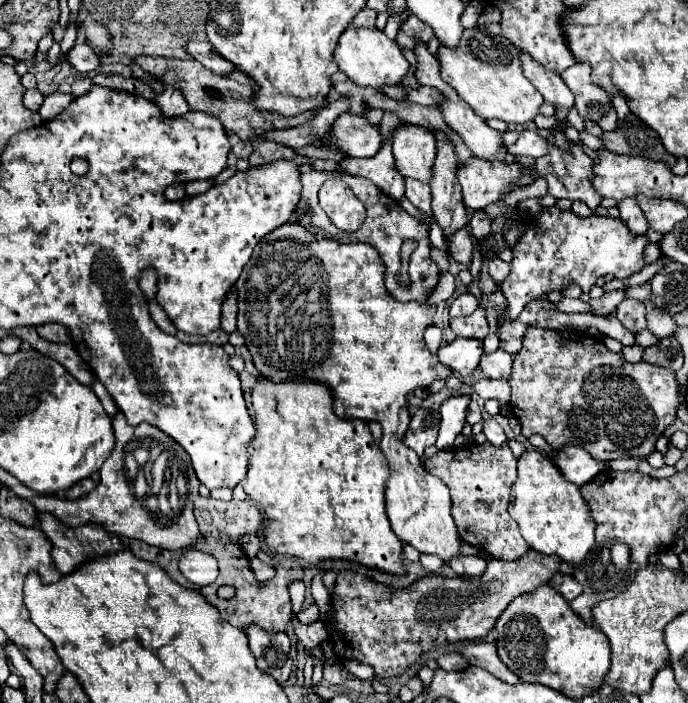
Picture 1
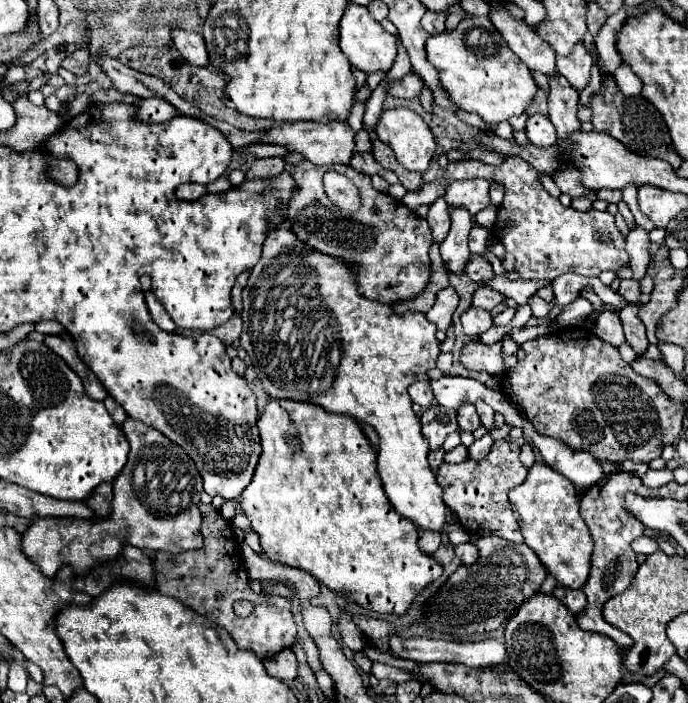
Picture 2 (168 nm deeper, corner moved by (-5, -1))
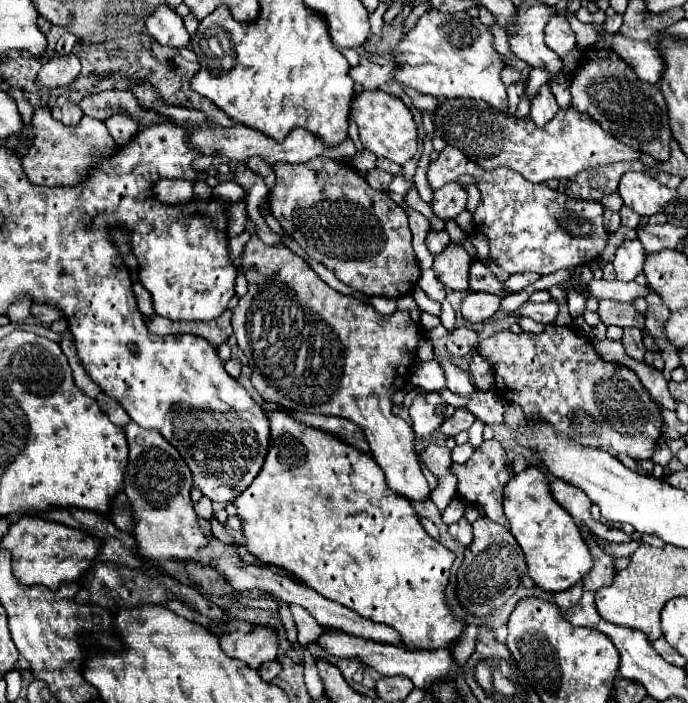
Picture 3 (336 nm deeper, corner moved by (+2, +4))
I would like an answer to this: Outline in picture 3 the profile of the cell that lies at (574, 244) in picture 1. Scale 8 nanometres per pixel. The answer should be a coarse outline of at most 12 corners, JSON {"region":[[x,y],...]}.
{"region":[[450,146],[434,190],[472,176],[474,226],[506,272],[552,274],[602,254],[600,202]]}

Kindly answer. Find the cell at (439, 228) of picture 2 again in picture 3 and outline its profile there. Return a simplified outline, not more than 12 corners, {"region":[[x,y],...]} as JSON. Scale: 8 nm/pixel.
{"region":[[428,232],[426,246],[438,256],[450,244],[448,232]]}

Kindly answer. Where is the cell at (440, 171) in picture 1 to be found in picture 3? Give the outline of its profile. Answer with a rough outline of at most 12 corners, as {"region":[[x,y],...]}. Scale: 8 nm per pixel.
{"region":[[450,244],[432,270],[446,288],[466,292],[472,258]]}

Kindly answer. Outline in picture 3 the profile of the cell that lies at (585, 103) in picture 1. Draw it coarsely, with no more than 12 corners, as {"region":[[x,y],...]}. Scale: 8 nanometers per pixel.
{"region":[[560,14],[548,20],[546,46],[560,58],[574,48],[576,34]]}

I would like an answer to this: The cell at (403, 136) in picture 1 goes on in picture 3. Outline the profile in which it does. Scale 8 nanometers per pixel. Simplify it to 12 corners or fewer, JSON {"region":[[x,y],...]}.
{"region":[[382,90],[352,98],[364,148],[404,164],[418,148],[412,112]]}

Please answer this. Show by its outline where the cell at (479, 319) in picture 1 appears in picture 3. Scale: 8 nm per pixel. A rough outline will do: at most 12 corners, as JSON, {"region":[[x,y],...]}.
{"region":[[468,292],[462,302],[466,322],[484,322],[500,298],[488,292]]}

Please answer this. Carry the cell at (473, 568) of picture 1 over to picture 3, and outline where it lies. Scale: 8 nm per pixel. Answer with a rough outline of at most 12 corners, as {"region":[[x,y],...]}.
{"region":[[468,520],[450,524],[448,530],[464,546],[472,542]]}

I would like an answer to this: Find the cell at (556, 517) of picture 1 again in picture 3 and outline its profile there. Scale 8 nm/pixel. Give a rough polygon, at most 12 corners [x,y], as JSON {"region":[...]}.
{"region":[[536,466],[504,488],[504,514],[544,592],[574,586],[592,556]]}

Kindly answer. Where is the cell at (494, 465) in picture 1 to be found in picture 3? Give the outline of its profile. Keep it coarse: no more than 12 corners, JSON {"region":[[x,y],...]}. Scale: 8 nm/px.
{"region":[[484,440],[468,462],[452,464],[458,494],[508,528],[502,490],[506,450]]}

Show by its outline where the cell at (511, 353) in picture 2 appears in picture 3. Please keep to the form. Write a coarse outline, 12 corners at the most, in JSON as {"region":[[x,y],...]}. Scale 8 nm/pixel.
{"region":[[474,356],[470,372],[478,390],[494,388],[492,364]]}

